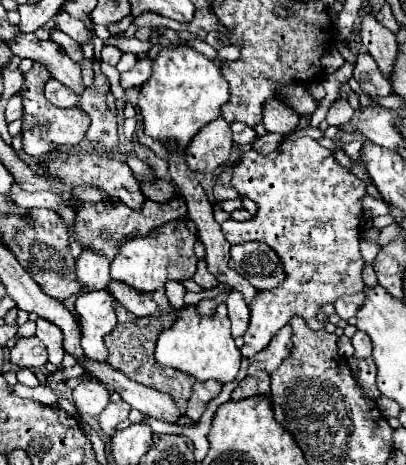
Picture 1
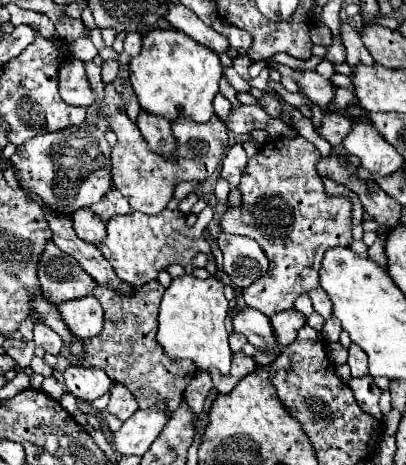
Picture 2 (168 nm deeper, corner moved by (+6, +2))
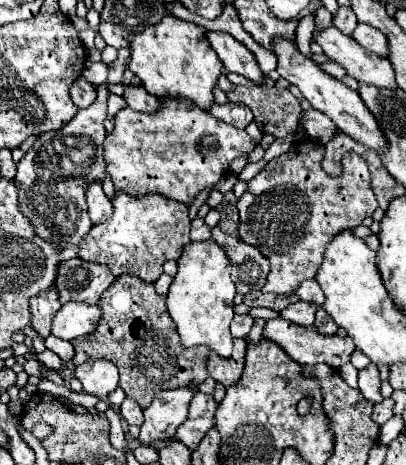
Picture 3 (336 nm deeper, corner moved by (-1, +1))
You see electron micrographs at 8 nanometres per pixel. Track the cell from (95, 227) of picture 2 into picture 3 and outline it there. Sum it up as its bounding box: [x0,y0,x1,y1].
[87,183,113,225]

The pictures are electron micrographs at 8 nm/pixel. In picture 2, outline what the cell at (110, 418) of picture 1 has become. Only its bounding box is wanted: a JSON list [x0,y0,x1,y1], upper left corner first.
[106,384,138,422]

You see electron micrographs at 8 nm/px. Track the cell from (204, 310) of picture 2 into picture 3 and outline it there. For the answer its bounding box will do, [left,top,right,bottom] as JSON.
[167,241,235,359]

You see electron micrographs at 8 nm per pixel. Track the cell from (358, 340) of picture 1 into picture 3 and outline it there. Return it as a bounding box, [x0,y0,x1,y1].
[359,363,381,403]

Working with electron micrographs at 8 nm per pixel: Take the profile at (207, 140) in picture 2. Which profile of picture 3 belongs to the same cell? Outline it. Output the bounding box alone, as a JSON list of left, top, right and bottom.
[103,99,257,205]

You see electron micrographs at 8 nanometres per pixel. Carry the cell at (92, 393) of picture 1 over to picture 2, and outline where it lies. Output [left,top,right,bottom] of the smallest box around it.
[64,366,112,402]

